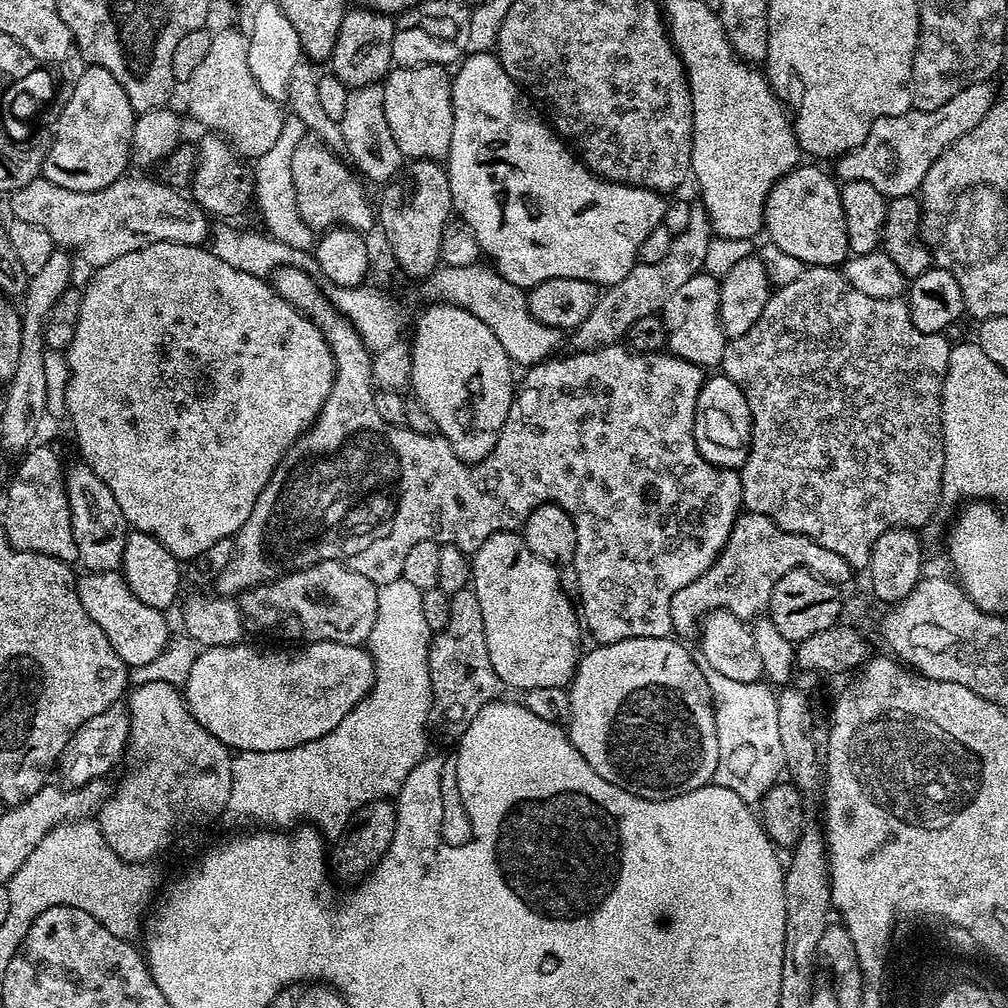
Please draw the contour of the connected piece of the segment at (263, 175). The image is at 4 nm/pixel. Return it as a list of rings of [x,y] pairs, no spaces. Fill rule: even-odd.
[[[287,115],[284,119],[282,134],[278,136],[270,150],[266,151],[254,164],[254,200],[258,206],[262,220],[265,224],[265,231],[276,241],[283,245],[290,246],[297,252],[308,251],[313,247],[316,240],[316,234],[308,223],[298,212],[297,194],[294,190],[293,174],[291,163],[294,158],[294,150],[297,149],[298,142],[306,134],[300,118]]]

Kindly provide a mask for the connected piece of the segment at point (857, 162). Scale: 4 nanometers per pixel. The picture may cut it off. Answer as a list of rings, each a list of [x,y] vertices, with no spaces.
[[[988,82],[966,86],[962,94],[954,94],[954,98],[950,98],[946,106],[938,106],[938,110],[909,110],[900,116],[878,118],[872,123],[862,146],[845,152],[835,161],[835,175],[841,181],[870,182],[870,186],[885,198],[919,193],[930,166],[934,166],[934,162],[938,162],[942,153],[958,142],[962,134],[970,134],[970,130],[986,118],[998,99],[992,86]]]

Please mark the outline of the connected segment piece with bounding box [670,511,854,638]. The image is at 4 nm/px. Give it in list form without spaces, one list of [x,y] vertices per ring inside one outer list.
[[[745,511],[737,516],[730,538],[710,570],[706,570],[702,578],[694,578],[690,586],[682,586],[682,590],[670,598],[673,633],[680,638],[695,637],[701,631],[702,621],[714,612],[729,612],[745,622],[763,617],[778,578],[782,578],[782,574],[790,574],[790,570],[795,568],[805,568],[807,572],[813,572],[818,578],[837,586],[844,586],[854,576],[854,570],[842,554],[834,554],[834,550],[826,550],[826,546],[818,546],[818,542],[802,534],[782,530],[762,514]]]

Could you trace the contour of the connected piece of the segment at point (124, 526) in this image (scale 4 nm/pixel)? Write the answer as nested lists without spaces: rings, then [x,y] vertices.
[[[83,462],[67,469],[67,504],[70,506],[71,529],[78,546],[79,561],[87,571],[112,572],[120,568],[130,525],[110,488]]]

